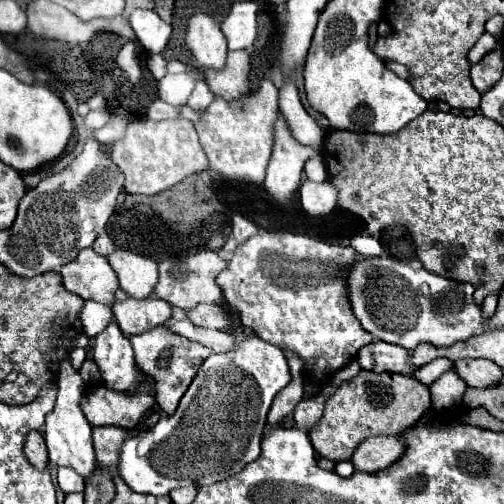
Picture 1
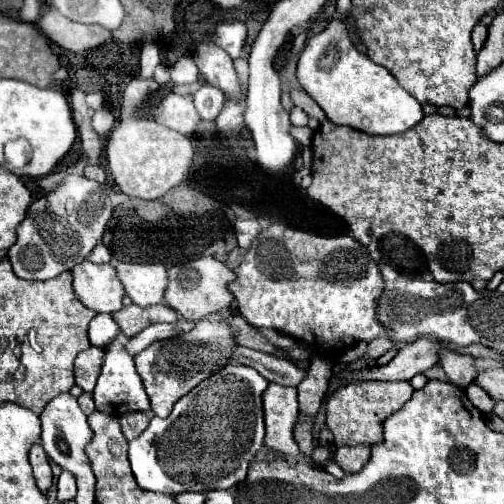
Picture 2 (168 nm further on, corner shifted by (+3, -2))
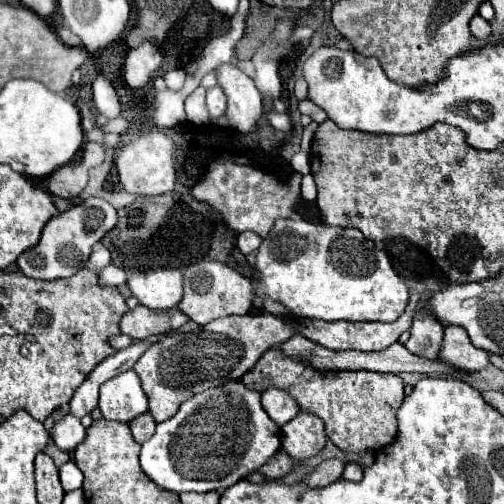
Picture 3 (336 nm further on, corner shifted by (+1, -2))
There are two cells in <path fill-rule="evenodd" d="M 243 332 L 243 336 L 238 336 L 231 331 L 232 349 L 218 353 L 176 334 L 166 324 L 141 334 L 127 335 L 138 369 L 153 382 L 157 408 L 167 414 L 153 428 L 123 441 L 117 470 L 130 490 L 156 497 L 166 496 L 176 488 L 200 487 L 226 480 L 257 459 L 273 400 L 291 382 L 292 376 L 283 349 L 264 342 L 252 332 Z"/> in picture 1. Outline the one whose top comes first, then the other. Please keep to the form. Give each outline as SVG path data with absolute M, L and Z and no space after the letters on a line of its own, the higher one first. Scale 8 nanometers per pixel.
M155 326L137 335L127 335L134 350L134 360L140 372L150 377L155 387L157 408L167 415L176 412L178 404L197 375L204 360L213 355L213 351L198 342L192 342L166 327Z
M231 331L234 340L232 349L214 353L203 361L176 412L161 417L153 428L123 441L117 470L130 490L156 497L166 496L176 488L200 487L226 480L257 459L273 400L291 382L292 376L283 349L264 342L252 332L243 332L243 336L238 336Z

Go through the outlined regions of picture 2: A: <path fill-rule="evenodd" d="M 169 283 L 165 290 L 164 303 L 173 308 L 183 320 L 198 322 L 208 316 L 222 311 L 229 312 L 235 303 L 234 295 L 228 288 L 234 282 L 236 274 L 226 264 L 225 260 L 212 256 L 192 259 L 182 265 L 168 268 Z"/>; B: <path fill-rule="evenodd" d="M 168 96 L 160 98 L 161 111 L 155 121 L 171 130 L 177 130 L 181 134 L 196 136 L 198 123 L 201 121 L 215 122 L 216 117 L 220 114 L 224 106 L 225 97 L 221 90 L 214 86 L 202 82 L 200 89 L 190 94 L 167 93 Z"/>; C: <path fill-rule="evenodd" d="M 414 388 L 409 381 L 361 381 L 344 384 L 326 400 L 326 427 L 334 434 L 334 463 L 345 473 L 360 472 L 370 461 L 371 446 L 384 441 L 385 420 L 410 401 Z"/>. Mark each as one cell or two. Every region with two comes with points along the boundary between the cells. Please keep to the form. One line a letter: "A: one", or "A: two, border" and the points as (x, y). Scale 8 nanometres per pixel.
A: one
B: two, border (193, 95), (193, 106), (201, 120)
C: two, border (370, 446), (358, 444), (336, 447)

